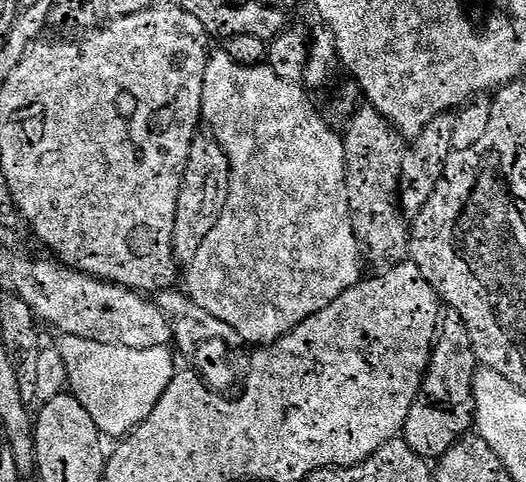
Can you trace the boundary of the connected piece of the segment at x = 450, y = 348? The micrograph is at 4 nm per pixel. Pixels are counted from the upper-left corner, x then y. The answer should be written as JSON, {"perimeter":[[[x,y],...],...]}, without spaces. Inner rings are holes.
{"perimeter":[[[456,314],[448,316],[433,348],[425,374],[426,393],[417,397],[402,430],[408,446],[425,459],[439,459],[447,454],[456,440],[464,437],[473,428],[476,418],[473,388],[478,371],[478,358],[475,348],[471,346],[471,334],[467,326]]]}

